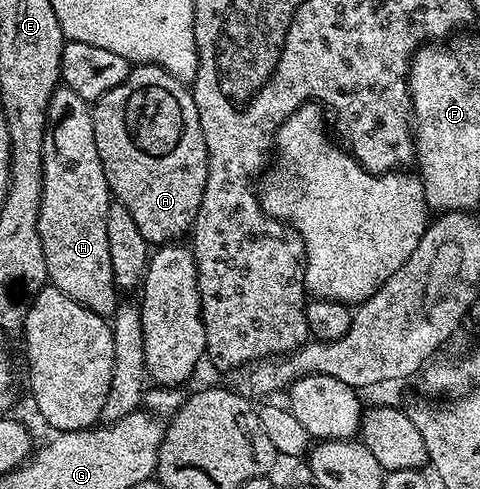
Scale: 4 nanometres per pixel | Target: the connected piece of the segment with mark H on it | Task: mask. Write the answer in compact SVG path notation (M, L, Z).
M58 86L46 109L46 124L37 233L41 236L49 281L52 288L63 291L63 295L87 307L87 311L109 319L119 304L105 222L111 194L95 145L90 104L70 88Z

